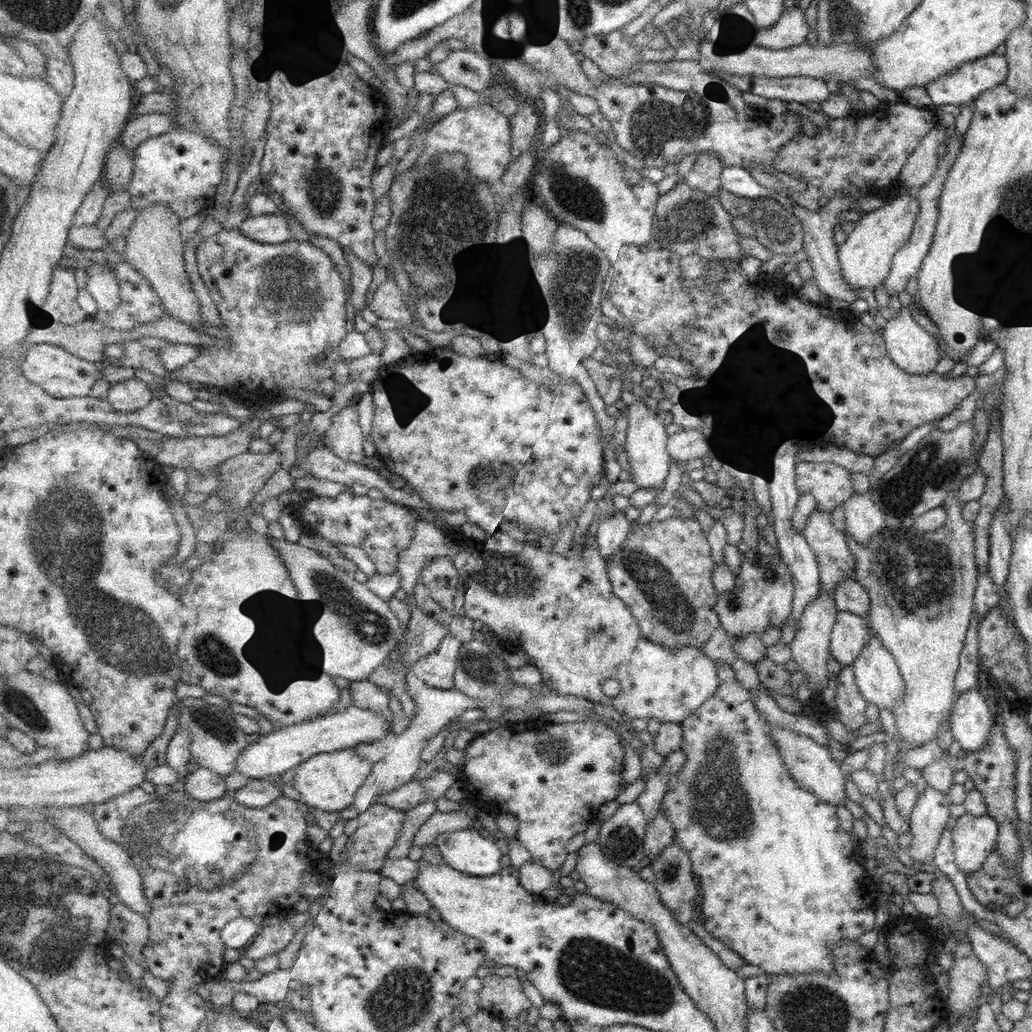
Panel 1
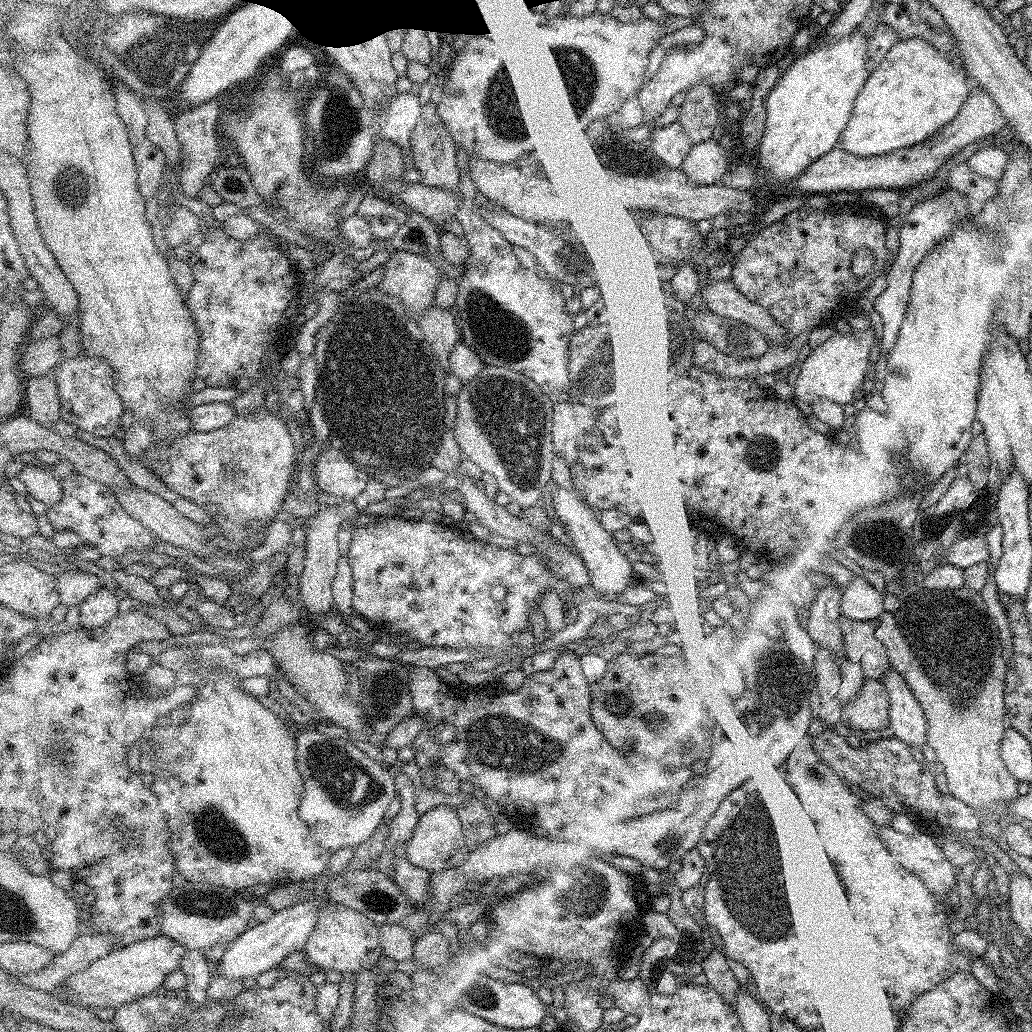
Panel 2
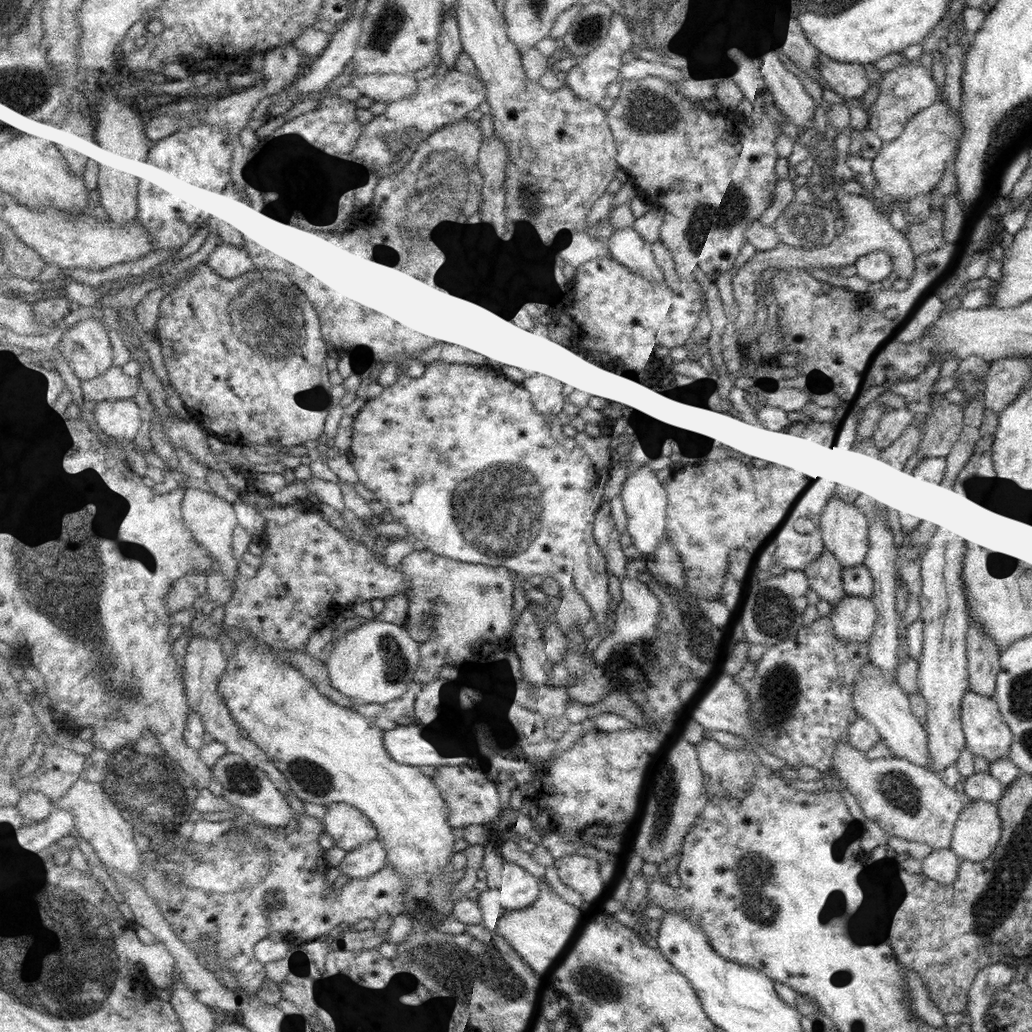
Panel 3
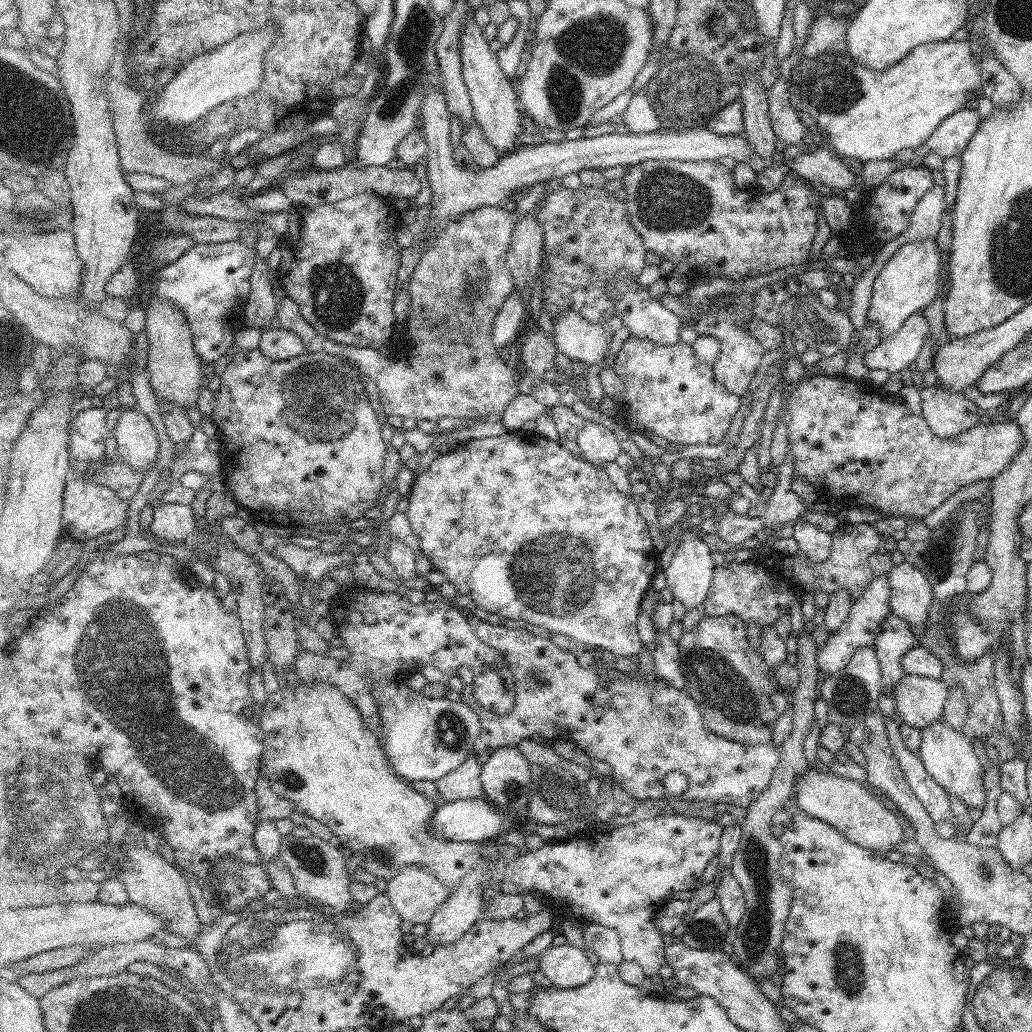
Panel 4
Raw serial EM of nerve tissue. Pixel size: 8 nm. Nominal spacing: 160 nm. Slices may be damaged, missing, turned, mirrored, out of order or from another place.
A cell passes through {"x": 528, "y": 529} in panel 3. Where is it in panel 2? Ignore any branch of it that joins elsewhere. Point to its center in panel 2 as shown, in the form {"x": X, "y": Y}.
{"x": 422, "y": 578}

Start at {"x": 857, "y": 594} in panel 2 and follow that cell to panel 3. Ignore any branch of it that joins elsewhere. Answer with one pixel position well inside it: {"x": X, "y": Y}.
{"x": 843, "y": 527}

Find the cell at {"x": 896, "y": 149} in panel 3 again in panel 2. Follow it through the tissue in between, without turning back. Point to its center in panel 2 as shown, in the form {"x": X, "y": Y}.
{"x": 834, "y": 370}

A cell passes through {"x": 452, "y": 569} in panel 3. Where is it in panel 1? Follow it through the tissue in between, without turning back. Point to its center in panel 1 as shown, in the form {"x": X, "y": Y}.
{"x": 560, "y": 609}

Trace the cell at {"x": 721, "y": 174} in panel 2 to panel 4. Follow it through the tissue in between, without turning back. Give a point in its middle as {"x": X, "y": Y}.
{"x": 789, "y": 130}

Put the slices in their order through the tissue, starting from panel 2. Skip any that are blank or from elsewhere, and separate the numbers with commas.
2, 1, 4, 3

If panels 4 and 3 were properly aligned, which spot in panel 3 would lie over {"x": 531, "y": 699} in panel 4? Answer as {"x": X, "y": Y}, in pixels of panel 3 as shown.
{"x": 468, "y": 633}

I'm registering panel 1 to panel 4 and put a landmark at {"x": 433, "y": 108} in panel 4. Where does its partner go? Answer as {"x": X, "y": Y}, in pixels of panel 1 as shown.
{"x": 440, "y": 10}

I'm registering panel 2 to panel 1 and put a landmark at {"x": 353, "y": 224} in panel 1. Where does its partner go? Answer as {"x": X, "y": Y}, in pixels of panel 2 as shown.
{"x": 289, "y": 396}

